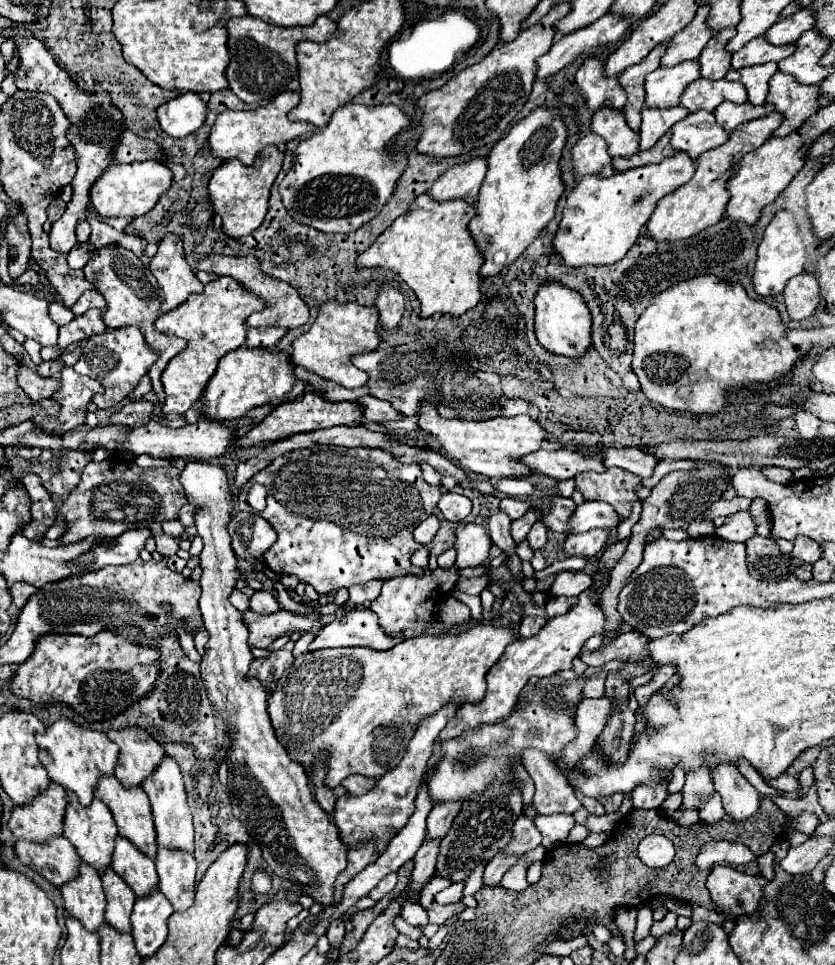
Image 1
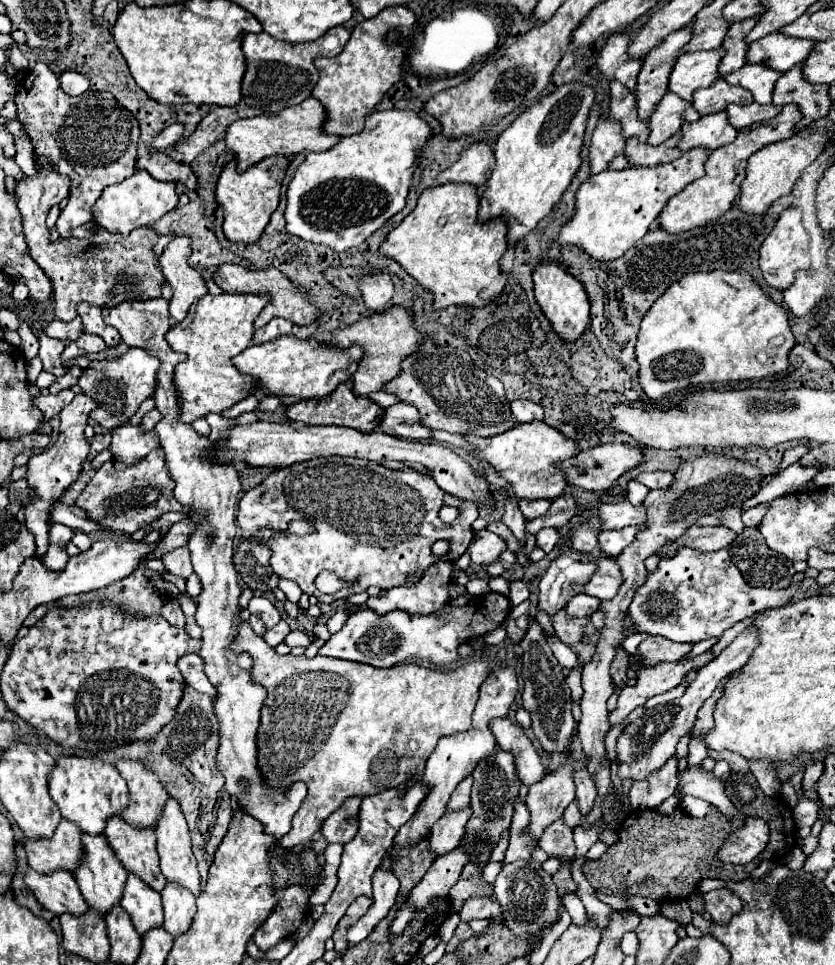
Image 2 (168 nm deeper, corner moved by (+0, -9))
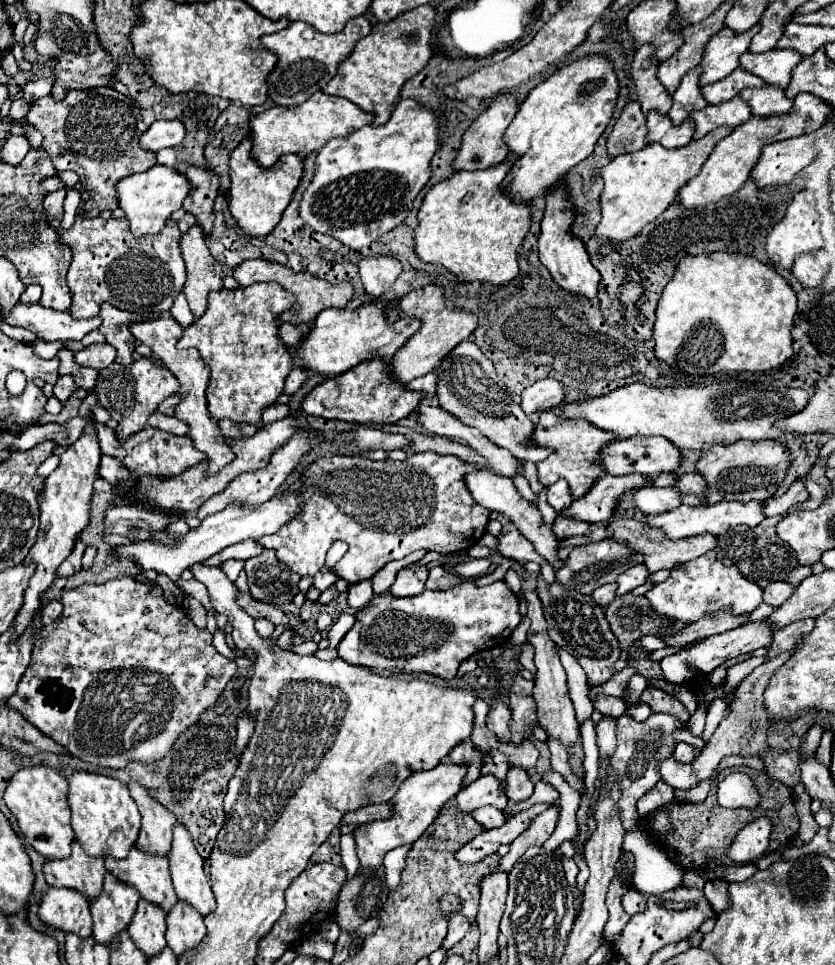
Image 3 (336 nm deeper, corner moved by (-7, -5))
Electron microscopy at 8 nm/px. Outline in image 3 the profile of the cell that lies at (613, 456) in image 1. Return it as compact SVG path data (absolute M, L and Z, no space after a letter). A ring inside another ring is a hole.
M689 473L689 475L681 475L677 479L677 489L683 495L683 503L691 505L691 507L699 507L699 505L707 505L705 503L705 489L707 489L707 481L699 475L699 473Z

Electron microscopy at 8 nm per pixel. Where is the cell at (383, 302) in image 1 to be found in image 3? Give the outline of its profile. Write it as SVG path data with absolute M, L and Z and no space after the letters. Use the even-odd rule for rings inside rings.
M395 257L361 259L357 265L359 265L359 275L365 285L365 291L371 297L381 297L401 273L401 263Z

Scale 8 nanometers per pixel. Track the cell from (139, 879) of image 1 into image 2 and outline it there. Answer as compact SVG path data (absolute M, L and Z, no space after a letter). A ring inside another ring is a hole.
M128 873L120 905L126 909L126 913L132 919L132 925L138 929L140 935L144 935L148 929L152 929L156 925L162 925L160 893L152 891L152 887L148 887L148 883L142 883L142 879L138 879L138 875Z

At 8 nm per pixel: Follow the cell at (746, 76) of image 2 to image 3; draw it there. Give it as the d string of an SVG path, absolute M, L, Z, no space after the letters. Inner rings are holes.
M771 49L765 53L747 51L745 55L741 55L741 67L761 77L769 85L787 87L791 79L791 69L801 59L803 57L791 49Z

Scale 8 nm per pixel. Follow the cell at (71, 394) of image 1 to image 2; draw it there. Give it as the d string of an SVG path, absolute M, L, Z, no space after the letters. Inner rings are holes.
M78 393L74 401L60 411L60 433L52 447L44 449L42 453L36 453L28 459L28 483L36 491L36 497L24 507L26 511L26 529L36 537L36 557L42 557L48 549L48 511L54 501L60 499L60 495L76 481L78 473L82 471L82 461L88 455L88 441L84 437L84 427L88 421L90 411L96 409L96 403L92 397Z

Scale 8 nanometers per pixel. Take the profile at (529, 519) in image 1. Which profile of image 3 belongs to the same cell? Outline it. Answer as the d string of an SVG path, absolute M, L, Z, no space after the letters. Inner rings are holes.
M603 475L585 497L575 499L573 505L561 513L579 521L609 523L621 497L627 491L637 491L645 485L651 485L651 479L645 475Z

